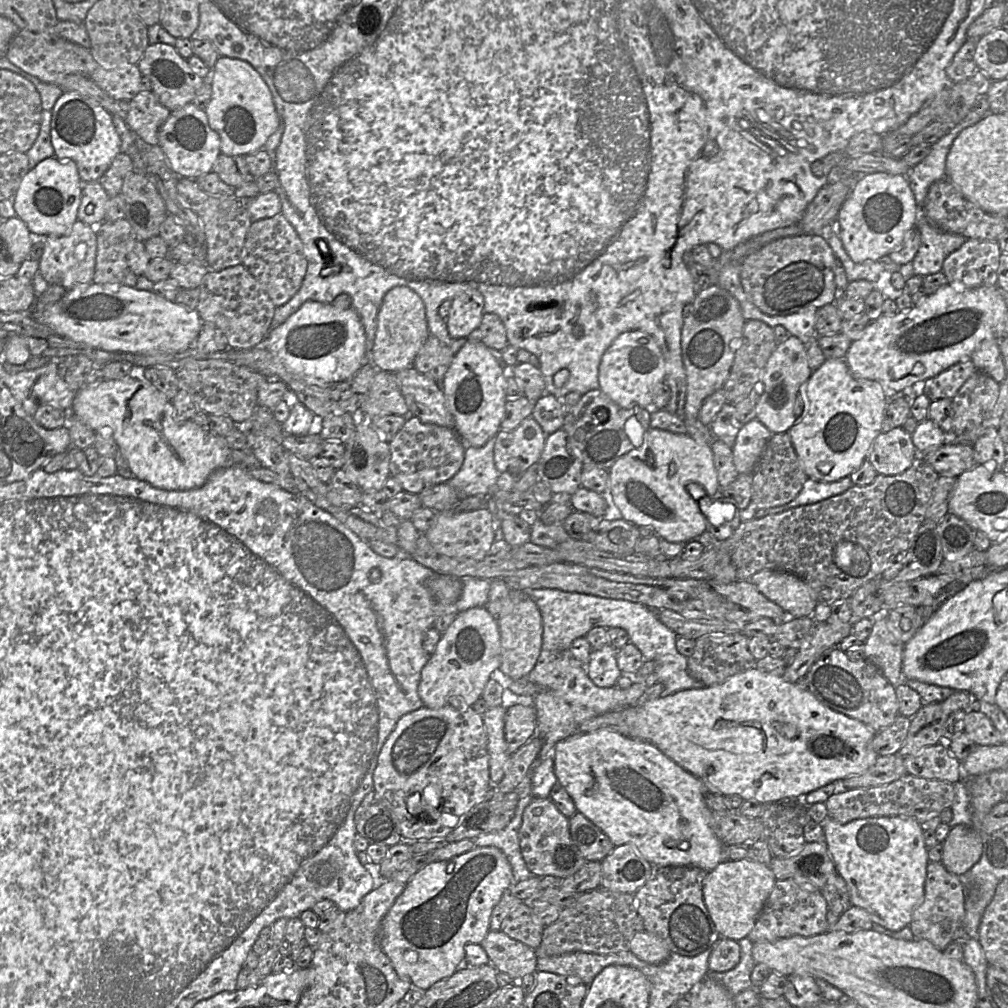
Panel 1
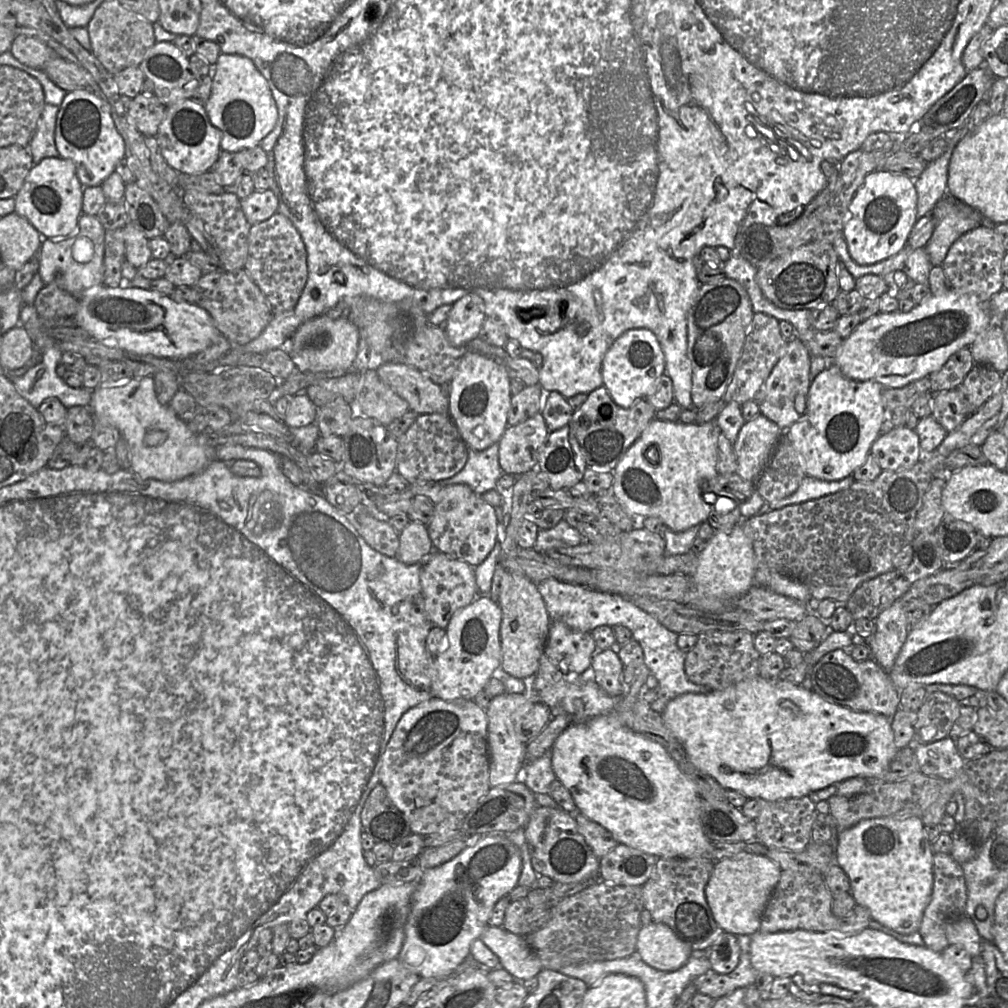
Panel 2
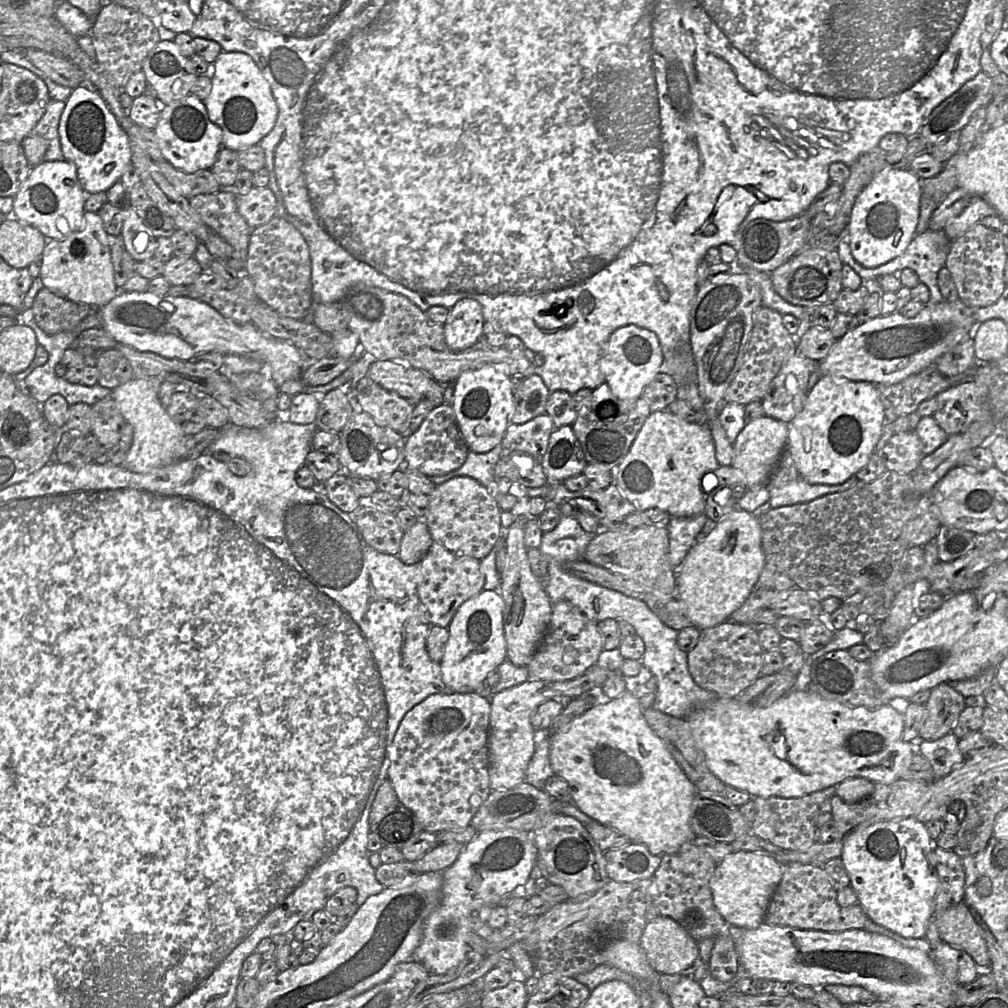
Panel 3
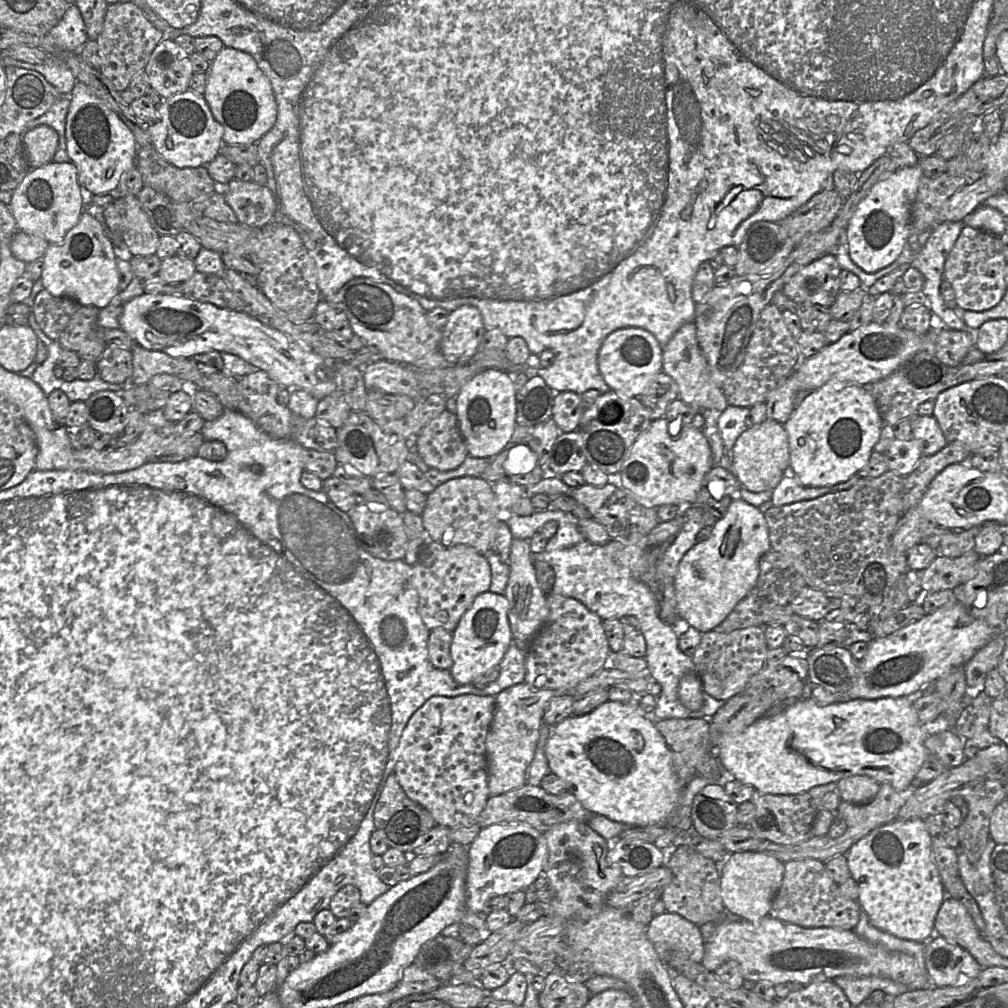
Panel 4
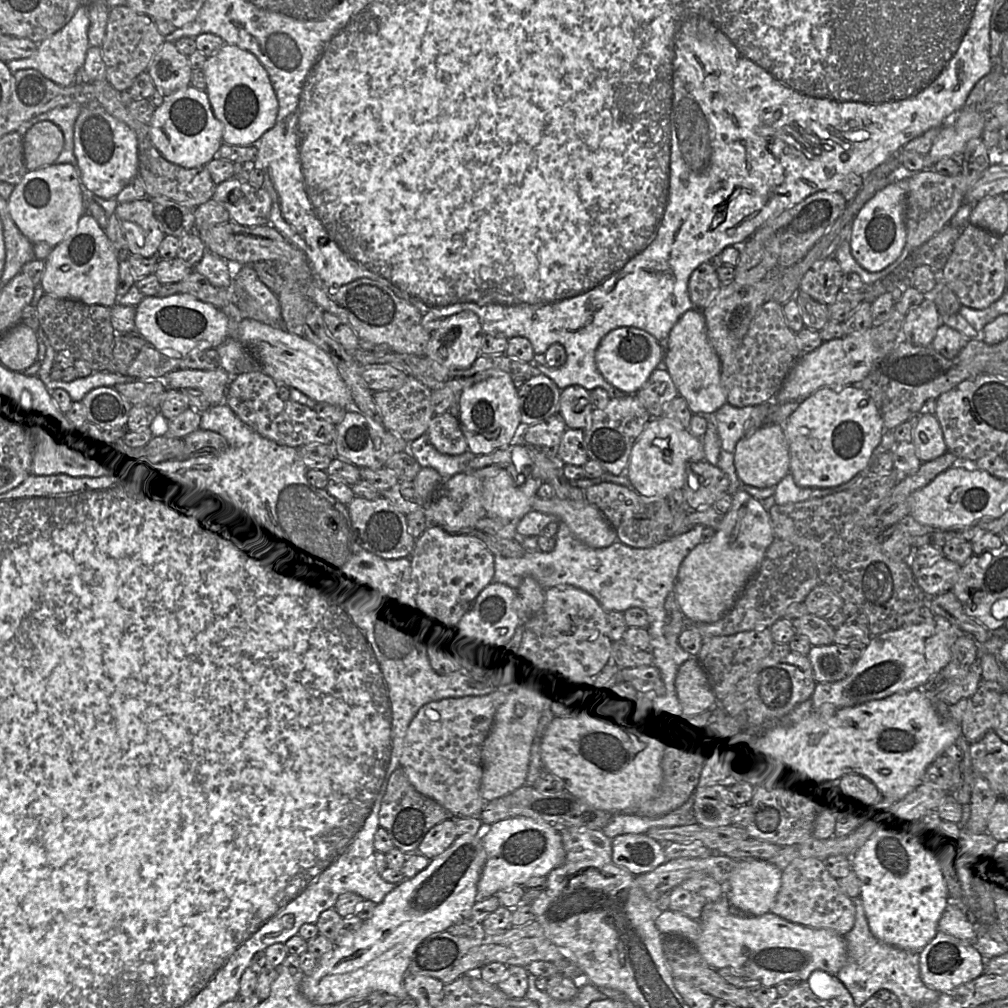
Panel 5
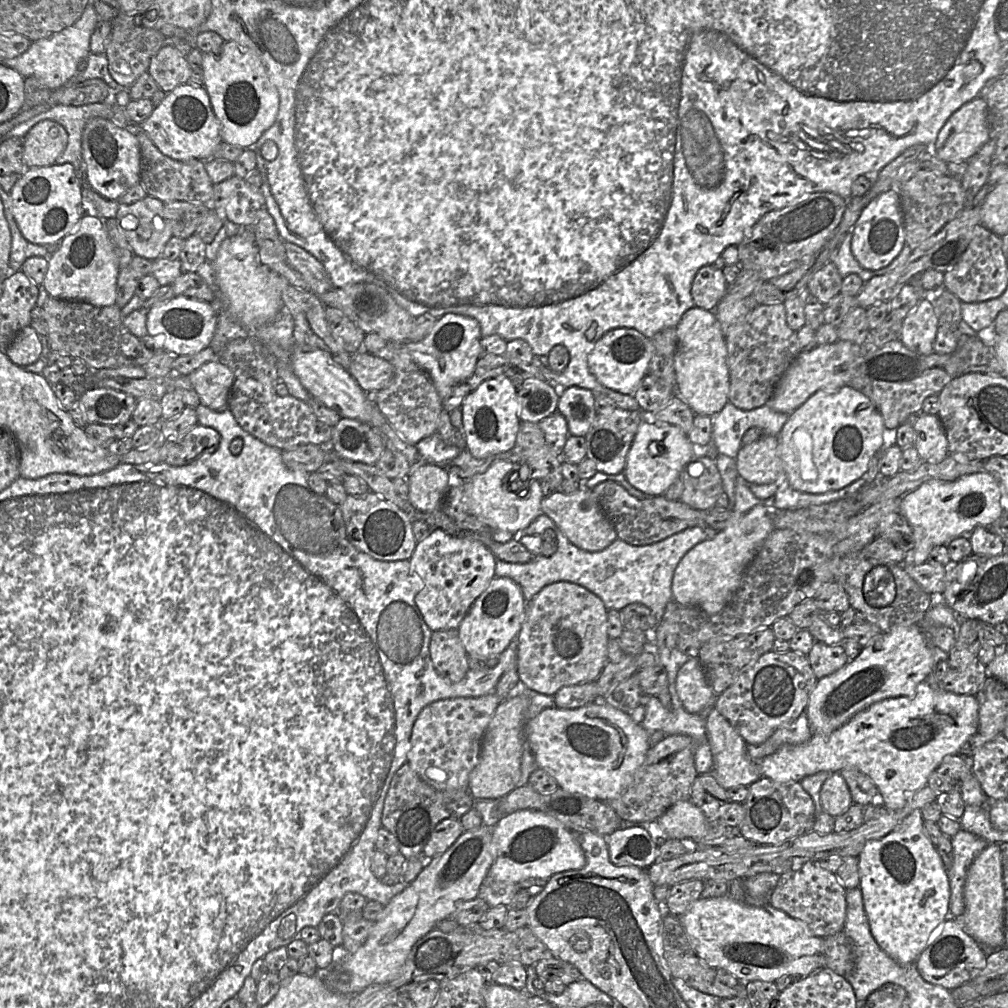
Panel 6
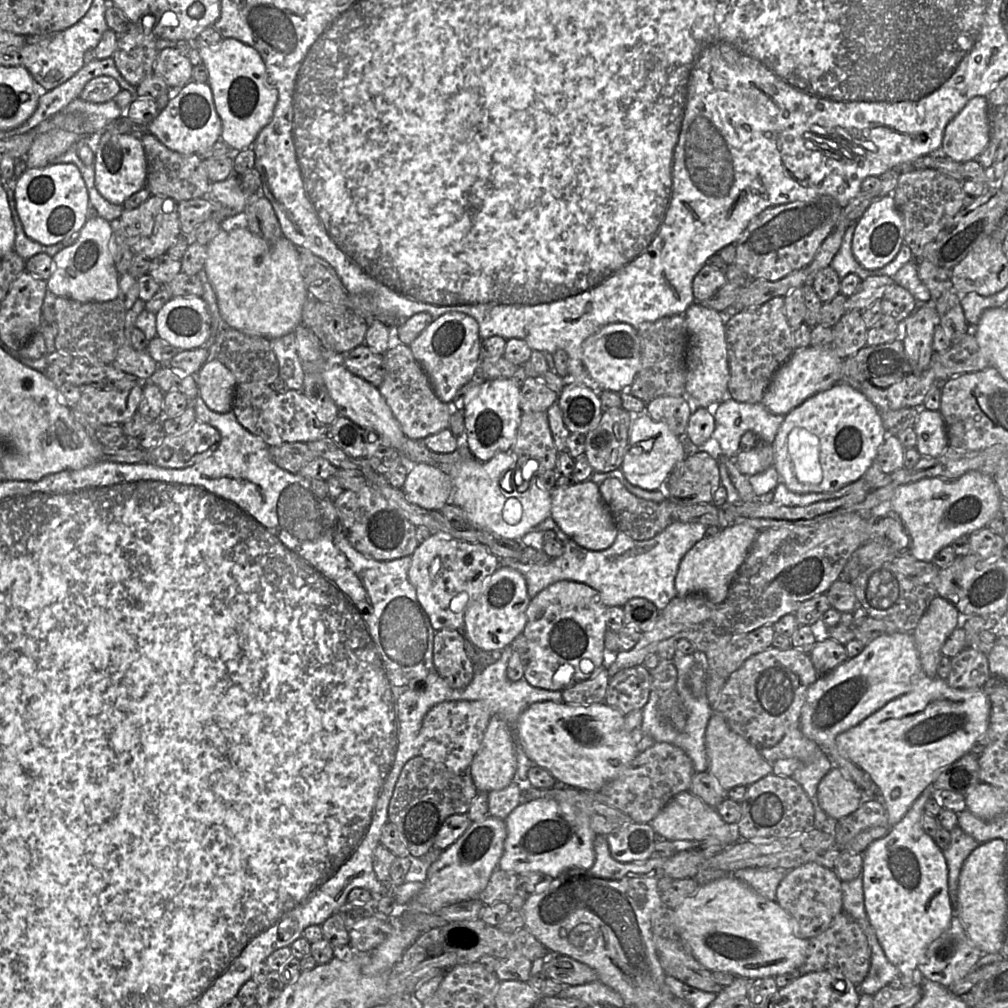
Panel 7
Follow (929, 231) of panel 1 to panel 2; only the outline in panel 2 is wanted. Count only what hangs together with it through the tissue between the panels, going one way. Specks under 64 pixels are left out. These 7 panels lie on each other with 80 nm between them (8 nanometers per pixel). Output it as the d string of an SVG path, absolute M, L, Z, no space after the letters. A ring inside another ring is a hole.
M947 194L931 211L935 227L925 250L932 265L941 266L950 247L966 232L983 225L983 216L975 208Z

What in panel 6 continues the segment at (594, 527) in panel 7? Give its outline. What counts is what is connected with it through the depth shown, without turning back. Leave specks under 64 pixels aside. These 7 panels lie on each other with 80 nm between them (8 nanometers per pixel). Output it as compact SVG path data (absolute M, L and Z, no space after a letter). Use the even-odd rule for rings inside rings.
M580 481L580 488L572 494L554 491L542 500L542 514L547 515L576 547L587 552L600 552L610 546L617 538L611 522L598 505L591 489Z

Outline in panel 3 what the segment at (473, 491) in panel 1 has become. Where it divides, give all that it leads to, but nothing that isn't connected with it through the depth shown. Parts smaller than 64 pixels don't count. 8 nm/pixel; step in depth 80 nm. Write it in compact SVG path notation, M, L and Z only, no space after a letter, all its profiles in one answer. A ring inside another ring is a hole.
M497 445L486 453L475 453L469 450L463 465L458 469L439 476L431 476L434 485L439 486L455 477L468 476L478 481L483 486L496 480L494 475L495 465L501 457L501 446Z

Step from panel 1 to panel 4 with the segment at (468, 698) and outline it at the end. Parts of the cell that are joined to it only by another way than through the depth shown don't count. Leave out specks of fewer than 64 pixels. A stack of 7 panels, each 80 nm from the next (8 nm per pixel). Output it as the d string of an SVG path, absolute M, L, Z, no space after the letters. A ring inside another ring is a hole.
M487 591L478 595L470 608L463 614L452 632L450 648L453 664L449 671L457 683L473 685L476 678L499 666L513 642L507 613L508 601L506 597Z

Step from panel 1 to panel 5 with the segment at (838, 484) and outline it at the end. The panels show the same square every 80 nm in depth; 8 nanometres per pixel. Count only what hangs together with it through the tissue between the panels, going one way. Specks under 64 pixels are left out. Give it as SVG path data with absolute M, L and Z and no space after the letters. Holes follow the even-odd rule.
M867 469L860 471L848 482L831 488L803 488L795 484L793 477L788 473L776 485L774 502L777 505L784 505L788 503L797 503L815 498L821 498L834 493L849 490L856 484L860 483L867 477Z

